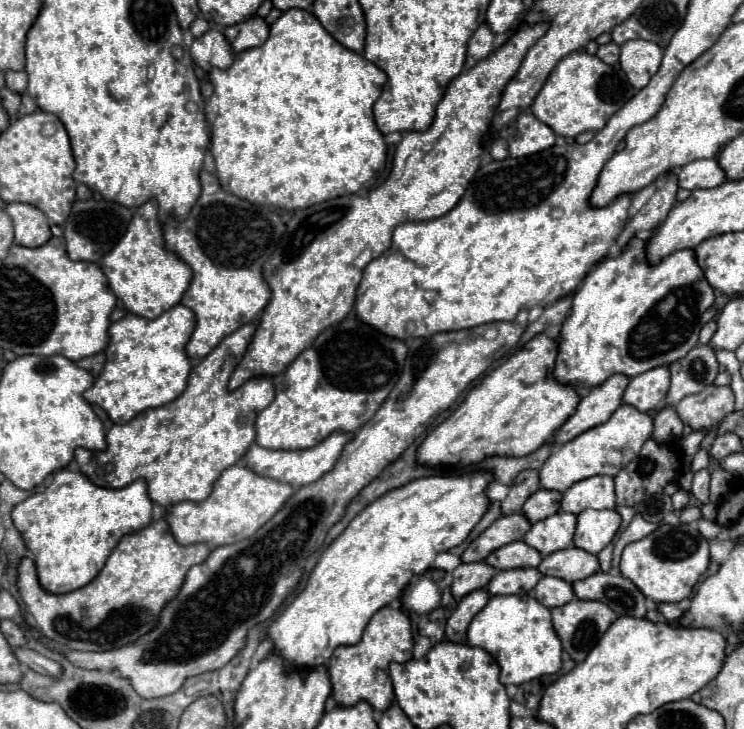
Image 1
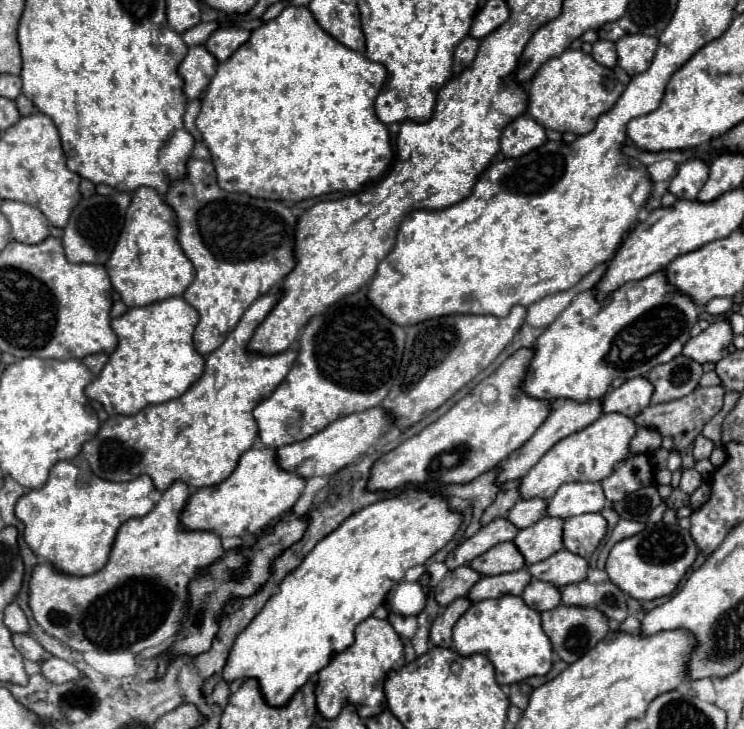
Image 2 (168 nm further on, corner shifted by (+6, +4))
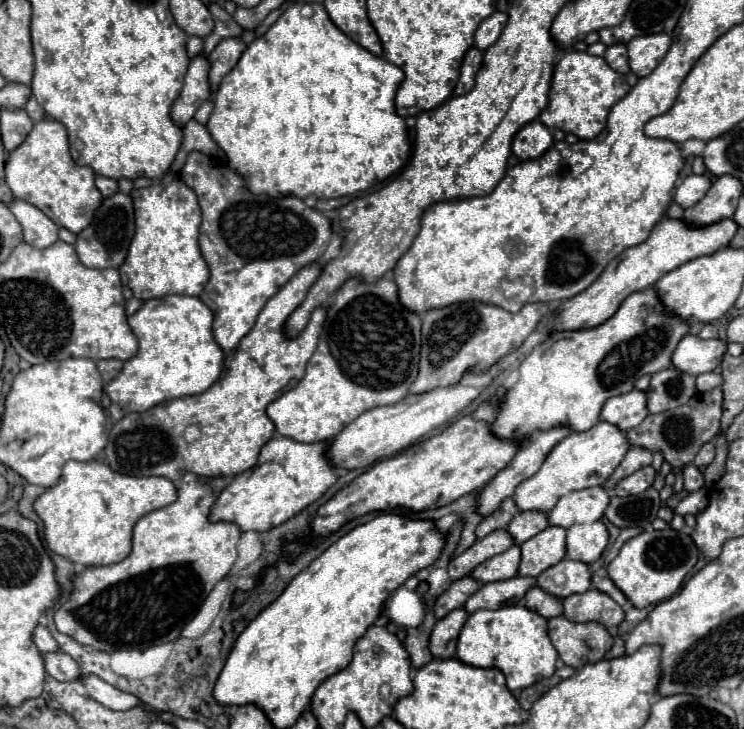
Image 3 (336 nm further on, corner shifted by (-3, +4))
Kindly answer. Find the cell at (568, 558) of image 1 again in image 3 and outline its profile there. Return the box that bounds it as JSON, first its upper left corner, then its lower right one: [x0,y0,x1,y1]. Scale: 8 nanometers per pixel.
[537,558,591,598]

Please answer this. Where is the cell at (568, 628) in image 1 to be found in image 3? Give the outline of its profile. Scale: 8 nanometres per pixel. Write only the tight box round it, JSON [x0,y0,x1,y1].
[547,616,613,668]

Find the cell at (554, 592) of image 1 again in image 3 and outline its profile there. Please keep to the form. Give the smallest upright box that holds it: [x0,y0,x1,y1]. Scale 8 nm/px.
[525,586,563,620]

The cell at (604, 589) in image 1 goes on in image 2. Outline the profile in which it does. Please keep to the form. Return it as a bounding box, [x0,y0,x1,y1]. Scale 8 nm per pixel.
[562,580,628,622]

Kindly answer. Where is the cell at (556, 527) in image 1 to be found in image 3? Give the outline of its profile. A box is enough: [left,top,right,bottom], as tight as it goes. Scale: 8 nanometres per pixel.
[517,526,565,578]

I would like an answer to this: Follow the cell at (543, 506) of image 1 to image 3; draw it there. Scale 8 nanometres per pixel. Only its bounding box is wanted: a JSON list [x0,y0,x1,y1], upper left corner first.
[507,510,547,544]

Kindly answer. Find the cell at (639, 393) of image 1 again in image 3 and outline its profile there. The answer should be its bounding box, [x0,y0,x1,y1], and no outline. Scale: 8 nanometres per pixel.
[601,390,647,432]

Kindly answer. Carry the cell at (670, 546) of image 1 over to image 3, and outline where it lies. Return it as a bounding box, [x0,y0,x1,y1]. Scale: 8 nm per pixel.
[607,528,699,608]

